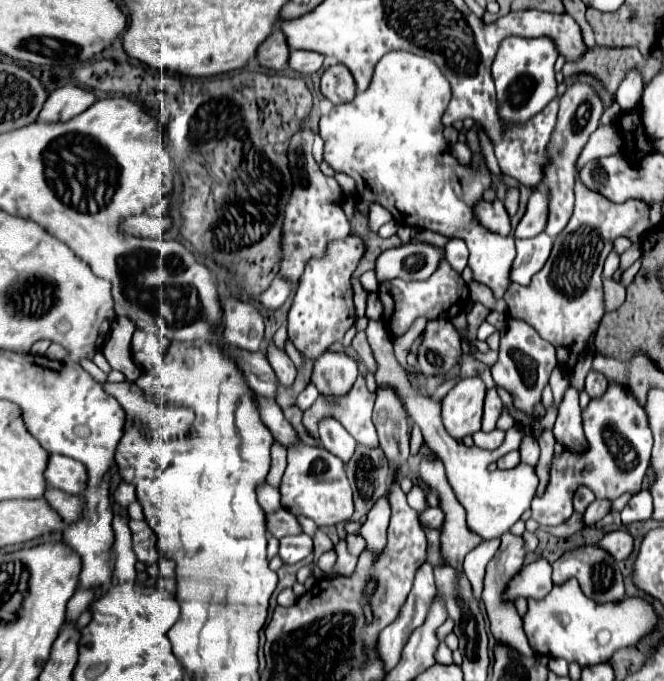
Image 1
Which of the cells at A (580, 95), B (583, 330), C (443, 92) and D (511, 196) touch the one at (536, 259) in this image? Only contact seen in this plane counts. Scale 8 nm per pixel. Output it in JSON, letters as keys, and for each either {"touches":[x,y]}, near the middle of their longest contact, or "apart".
{"A":{"touches":[548,235]},"B":{"touches":[539,270]},"C":{"touches":[513,260]},"D":"apart"}

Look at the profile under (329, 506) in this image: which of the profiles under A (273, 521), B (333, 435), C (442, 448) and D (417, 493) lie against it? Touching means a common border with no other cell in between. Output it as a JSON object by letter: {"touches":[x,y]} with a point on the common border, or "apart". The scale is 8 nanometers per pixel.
{"A":{"touches":[289,511]},"B":{"touches":[332,454]},"C":"apart","D":"apart"}

